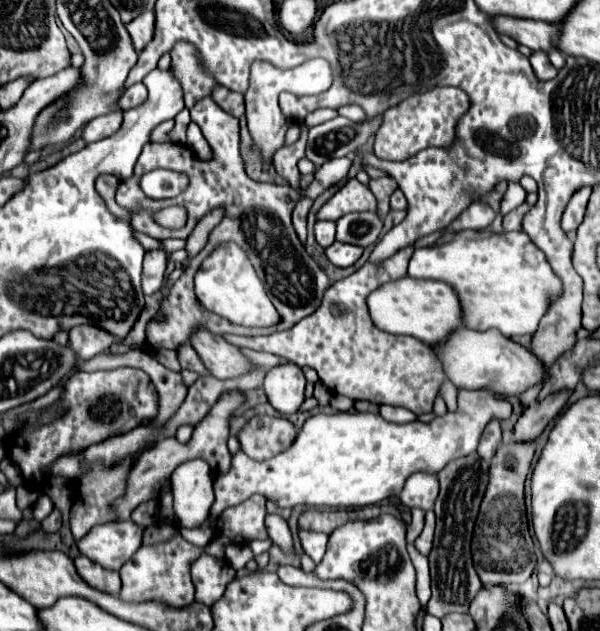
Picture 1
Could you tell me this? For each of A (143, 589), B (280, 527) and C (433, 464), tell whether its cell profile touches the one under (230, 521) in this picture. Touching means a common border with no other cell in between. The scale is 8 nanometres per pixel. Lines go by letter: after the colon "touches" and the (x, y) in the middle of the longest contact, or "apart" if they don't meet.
A: touches (225, 536)
B: touches (265, 526)
C: touches (243, 501)

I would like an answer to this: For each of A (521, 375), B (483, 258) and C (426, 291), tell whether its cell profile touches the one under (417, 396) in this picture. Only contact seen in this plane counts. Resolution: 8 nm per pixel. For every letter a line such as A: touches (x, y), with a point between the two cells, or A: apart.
A: touches (440, 361)
B: touches (409, 261)
C: touches (383, 329)

